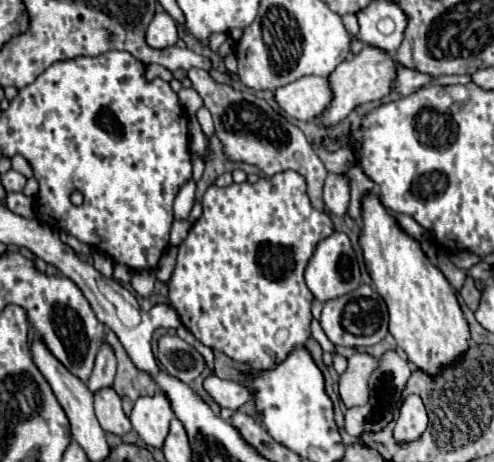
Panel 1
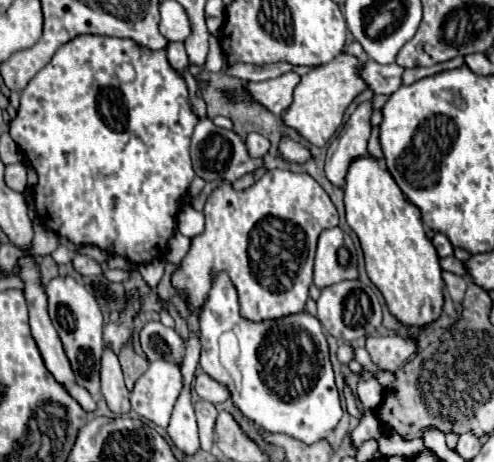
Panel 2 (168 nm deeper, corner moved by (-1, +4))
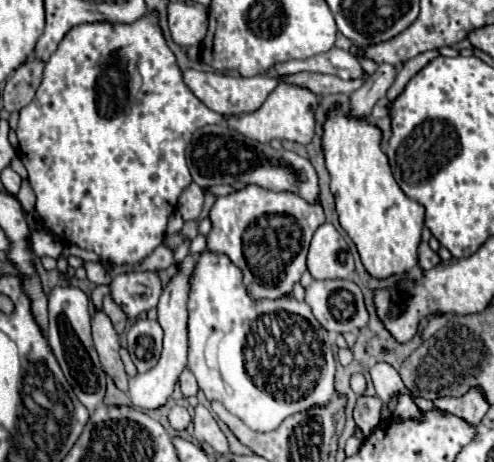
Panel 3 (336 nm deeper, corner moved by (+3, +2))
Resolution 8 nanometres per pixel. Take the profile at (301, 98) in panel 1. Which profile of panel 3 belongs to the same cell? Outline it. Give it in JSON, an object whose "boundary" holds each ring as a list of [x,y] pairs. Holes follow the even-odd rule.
{"boundary":[[[187,70],[183,72],[185,84],[191,88],[191,92],[211,110],[223,114],[223,116],[237,116],[237,114],[251,114],[253,110],[259,110],[265,102],[265,98],[281,84],[279,78],[271,76],[233,76],[233,74],[217,74],[217,72],[199,72],[199,70]]]}

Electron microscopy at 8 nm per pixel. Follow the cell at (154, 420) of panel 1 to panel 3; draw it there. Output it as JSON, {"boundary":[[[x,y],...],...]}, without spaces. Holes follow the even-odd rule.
{"boundary":[[[187,256],[185,262],[181,264],[181,270],[171,278],[171,282],[161,294],[161,300],[157,304],[157,314],[159,314],[157,320],[165,332],[163,352],[157,366],[153,366],[153,370],[147,370],[145,374],[137,374],[129,380],[129,400],[131,400],[131,406],[135,408],[141,408],[141,410],[163,408],[167,400],[171,398],[183,368],[187,366],[187,292],[189,292],[189,274],[193,272],[193,266],[195,266],[195,260]]]}

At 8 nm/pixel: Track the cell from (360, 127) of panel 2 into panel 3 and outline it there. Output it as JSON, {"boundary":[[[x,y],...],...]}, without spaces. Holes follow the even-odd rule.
{"boundary":[[[379,64],[377,72],[371,74],[369,80],[357,92],[351,94],[347,114],[351,118],[365,118],[365,120],[369,120],[375,102],[385,96],[385,92],[393,84],[393,80],[395,80],[395,66]]]}

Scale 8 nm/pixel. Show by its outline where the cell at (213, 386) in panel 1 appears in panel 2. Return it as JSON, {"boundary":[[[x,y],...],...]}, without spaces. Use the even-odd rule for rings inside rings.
{"boundary":[[[205,372],[197,374],[195,378],[195,392],[199,394],[201,400],[207,400],[207,402],[223,402],[229,398],[229,392],[225,392],[225,388],[221,388],[221,384],[217,384],[213,378],[205,376]]]}

